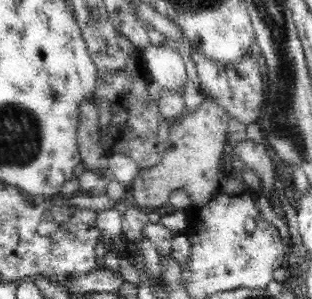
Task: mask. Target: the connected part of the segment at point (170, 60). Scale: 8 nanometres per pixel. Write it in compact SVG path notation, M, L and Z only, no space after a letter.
M150 43L141 51L141 58L161 91L183 94L183 90L188 85L187 72L183 58L177 50L173 50L168 45L157 46Z

